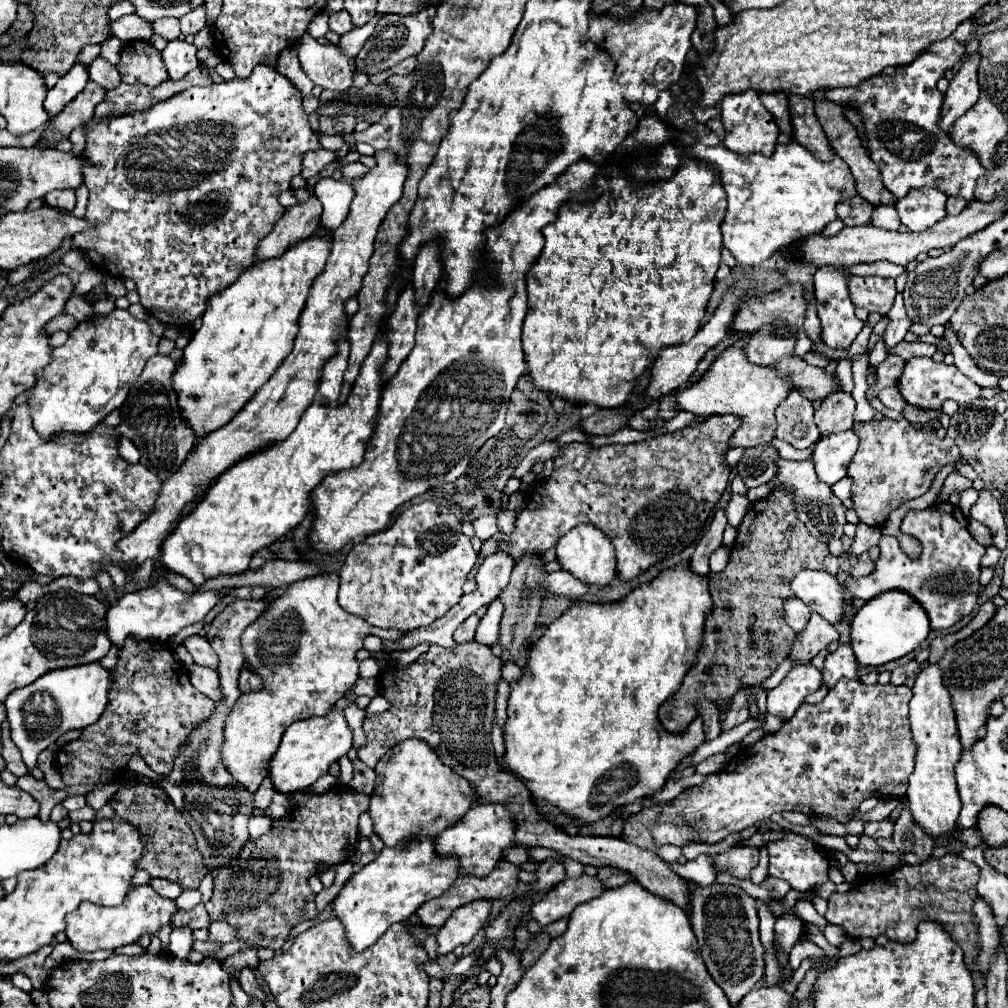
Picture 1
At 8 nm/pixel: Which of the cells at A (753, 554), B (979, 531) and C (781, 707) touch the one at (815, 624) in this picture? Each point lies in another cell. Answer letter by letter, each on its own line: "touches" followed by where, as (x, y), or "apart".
A: touches (791, 644)
B: apart
C: touches (802, 664)

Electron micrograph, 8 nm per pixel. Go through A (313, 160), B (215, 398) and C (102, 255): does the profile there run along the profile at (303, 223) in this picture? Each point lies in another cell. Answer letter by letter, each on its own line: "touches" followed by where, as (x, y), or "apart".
A: apart
B: touches (284, 251)
C: touches (266, 235)

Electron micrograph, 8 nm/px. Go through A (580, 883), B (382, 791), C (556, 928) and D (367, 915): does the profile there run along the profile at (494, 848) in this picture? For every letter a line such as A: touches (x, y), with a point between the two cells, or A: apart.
A: apart
B: touches (457, 820)
C: apart
D: touches (446, 856)

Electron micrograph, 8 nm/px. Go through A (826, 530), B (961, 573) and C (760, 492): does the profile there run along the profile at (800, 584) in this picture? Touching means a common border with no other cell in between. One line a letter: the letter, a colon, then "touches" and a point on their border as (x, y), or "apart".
A: apart
B: touches (845, 594)
C: apart

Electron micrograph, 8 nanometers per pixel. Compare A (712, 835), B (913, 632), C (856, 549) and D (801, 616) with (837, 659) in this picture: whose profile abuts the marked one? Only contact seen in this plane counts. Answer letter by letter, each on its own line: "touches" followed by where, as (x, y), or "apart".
A: touches (841, 678)
B: touches (854, 655)
C: apart
D: apart

